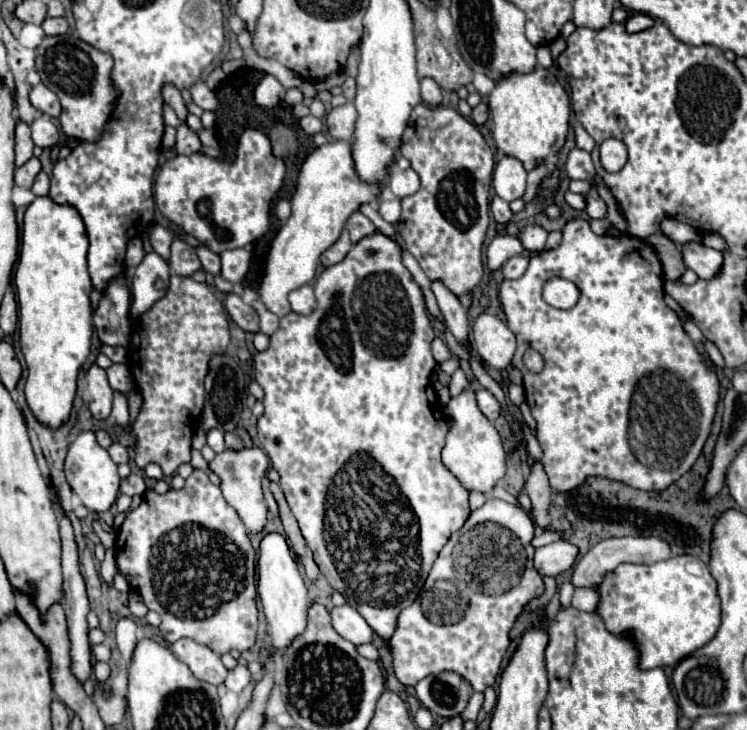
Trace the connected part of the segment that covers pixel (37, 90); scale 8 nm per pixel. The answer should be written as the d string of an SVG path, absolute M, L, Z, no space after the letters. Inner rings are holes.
M42 83L32 87L32 91L30 91L30 103L38 111L48 115L48 117L60 117L60 101L58 101L58 97L48 87L44 87Z

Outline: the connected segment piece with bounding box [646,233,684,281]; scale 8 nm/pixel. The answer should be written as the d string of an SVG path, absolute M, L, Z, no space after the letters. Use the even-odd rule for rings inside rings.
M654 233L646 239L652 249L656 251L660 263L662 263L662 271L664 271L664 279L668 281L678 281L680 275L684 273L684 261L680 255L680 249L662 233Z

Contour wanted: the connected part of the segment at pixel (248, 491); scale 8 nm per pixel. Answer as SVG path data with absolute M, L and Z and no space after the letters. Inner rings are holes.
M250 447L250 449L242 449L242 451L232 451L232 449L226 449L222 453L218 453L214 457L214 461L210 463L210 469L222 479L222 495L224 499L238 511L240 519L244 521L244 525L252 531L252 533L258 533L262 531L264 523L266 523L266 513L268 513L268 507L266 507L266 501L264 499L262 491L262 477L266 475L270 463L268 463L268 457L264 455L262 449L258 447Z

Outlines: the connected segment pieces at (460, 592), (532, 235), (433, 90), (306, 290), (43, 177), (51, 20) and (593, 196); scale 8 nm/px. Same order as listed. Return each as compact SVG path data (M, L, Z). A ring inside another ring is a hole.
M496 497L486 499L486 503L468 517L462 529L458 529L450 537L442 553L434 561L432 571L424 585L422 597L432 595L434 601L426 605L426 601L418 597L410 607L402 609L398 615L396 631L388 639L394 675L398 677L402 685L414 687L420 679L428 675L438 675L444 671L458 673L462 679L466 679L474 687L474 691L484 691L486 687L492 687L496 683L496 677L502 669L502 659L510 647L510 631L518 615L524 611L526 603L530 603L532 599L538 599L544 593L544 579L534 569L532 539L534 539L534 521L530 519L530 515L522 507L506 503Z
M526 225L520 229L520 241L526 249L530 251L540 251L544 249L546 245L546 237L548 237L548 231L542 229L540 225Z
M420 79L420 89L422 89L422 101L428 105L440 105L442 93L440 85L434 79Z
M304 285L304 287L294 289L288 299L290 299L292 311L296 311L300 315L308 315L316 307L316 297L314 297L314 291L312 291L312 285Z
M40 171L36 175L36 181L34 181L34 187L32 187L32 193L34 195L48 195L48 187L50 187L50 179L44 171Z
M46 17L42 29L46 35L64 35L68 31L68 21L64 17Z
M592 189L592 191L586 195L586 199L588 199L586 213L588 213L592 219L604 219L604 217L606 217L608 207L606 207L606 203L604 203L604 201L598 197L596 189Z

